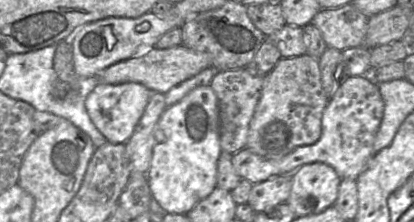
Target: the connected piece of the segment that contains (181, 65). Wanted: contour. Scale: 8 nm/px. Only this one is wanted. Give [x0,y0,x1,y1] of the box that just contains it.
[97,44,211,94]

